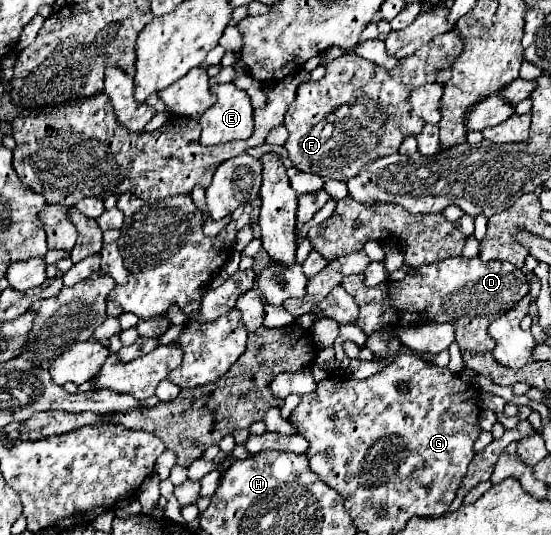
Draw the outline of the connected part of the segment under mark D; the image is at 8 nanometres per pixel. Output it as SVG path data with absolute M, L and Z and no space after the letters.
M455 256L455 258L447 258L443 262L437 262L437 264L415 268L413 274L407 274L399 282L385 280L377 286L367 286L365 274L353 274L353 276L345 276L341 280L341 286L357 302L359 318L355 320L355 324L361 326L367 336L371 336L373 332L377 332L385 326L397 328L403 324L409 326L409 324L425 324L425 322L437 322L437 324L449 322L455 326L455 342L459 344L461 350L469 350L469 352L491 352L495 348L495 344L487 332L489 324L495 318L509 312L509 308L513 308L529 292L529 284L527 284L525 274L521 270L517 270L513 264L509 264L509 262L483 262L479 258L463 258L463 256Z

